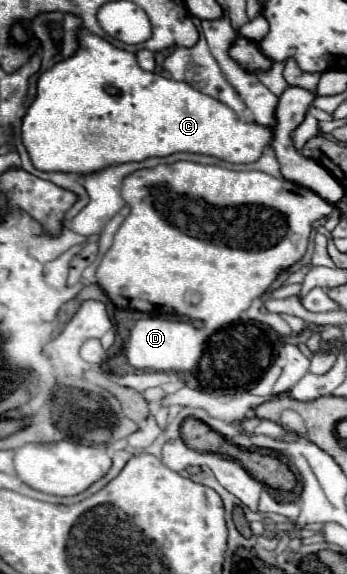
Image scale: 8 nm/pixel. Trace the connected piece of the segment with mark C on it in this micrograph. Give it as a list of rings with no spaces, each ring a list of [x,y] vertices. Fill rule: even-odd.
[[[80,28],[76,38],[78,50],[38,76],[36,98],[22,118],[22,144],[36,170],[90,174],[108,166],[142,162],[152,156],[170,156],[176,152],[208,154],[226,162],[244,164],[256,162],[264,152],[264,146],[270,144],[270,130],[260,128],[260,124],[238,120],[232,108],[212,96],[202,94],[186,82],[142,70],[136,62],[136,54],[116,48],[86,28]],[[108,86],[114,86],[118,94],[108,94]]]

